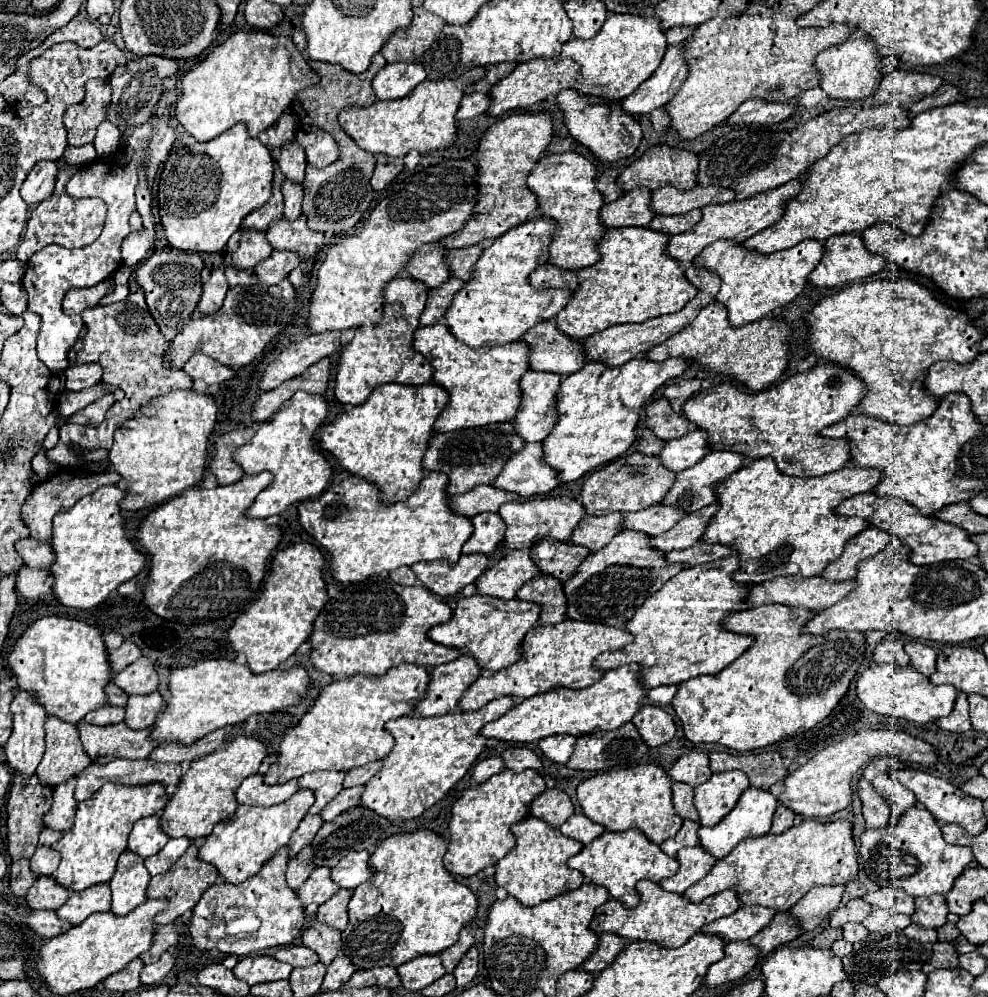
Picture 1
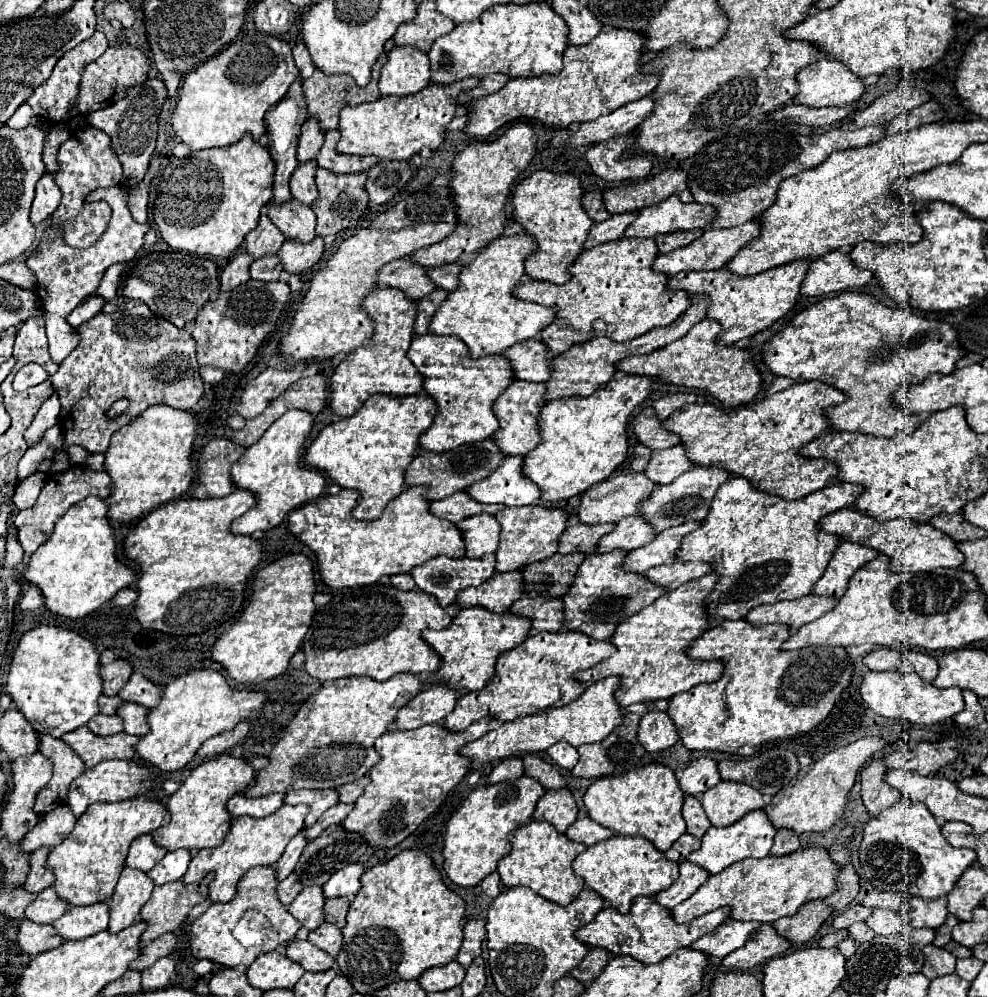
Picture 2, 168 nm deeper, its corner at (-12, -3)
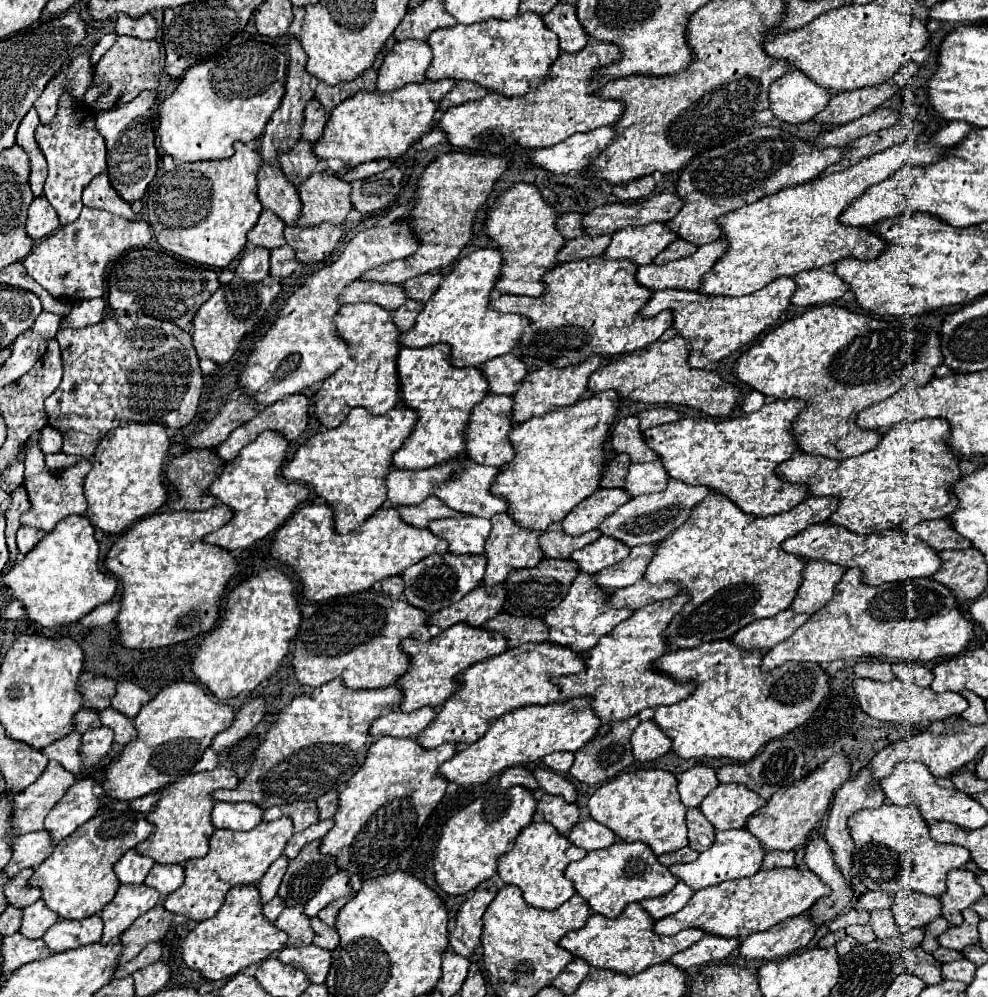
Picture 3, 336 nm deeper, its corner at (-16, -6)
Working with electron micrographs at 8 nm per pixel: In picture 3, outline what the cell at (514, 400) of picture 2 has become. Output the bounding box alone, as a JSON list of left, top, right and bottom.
[466,395,516,467]

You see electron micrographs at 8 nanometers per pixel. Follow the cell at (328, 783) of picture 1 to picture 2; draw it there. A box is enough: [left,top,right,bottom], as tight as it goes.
[284,790,338,826]

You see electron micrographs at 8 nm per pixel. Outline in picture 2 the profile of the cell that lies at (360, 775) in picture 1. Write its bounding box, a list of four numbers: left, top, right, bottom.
[336,778,368,804]

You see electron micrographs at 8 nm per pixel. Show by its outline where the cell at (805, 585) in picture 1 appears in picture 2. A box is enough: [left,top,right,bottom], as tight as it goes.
[746,596,836,630]

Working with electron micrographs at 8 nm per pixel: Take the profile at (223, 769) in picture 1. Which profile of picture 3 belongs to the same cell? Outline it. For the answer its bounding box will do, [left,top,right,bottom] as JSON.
[136,769,240,863]

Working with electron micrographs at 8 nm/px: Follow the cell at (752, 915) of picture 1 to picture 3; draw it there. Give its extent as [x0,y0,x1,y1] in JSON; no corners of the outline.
[672,935,740,969]

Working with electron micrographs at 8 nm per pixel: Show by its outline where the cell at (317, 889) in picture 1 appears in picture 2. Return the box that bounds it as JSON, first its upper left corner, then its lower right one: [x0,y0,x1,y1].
[288,886,324,932]

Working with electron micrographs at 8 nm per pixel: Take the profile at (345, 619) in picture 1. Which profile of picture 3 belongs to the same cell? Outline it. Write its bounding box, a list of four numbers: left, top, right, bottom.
[292,589,430,689]

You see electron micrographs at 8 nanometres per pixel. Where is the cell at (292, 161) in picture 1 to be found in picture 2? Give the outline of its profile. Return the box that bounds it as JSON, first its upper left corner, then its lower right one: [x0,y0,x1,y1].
[298,118,324,162]

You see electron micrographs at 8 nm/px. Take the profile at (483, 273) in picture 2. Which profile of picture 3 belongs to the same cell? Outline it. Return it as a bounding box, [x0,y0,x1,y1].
[400,247,530,367]

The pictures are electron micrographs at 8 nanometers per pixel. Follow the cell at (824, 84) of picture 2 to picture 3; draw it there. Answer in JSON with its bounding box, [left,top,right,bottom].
[770,71,832,123]

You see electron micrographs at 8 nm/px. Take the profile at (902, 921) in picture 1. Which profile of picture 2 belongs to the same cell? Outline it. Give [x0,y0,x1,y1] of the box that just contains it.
[866,910,912,934]

